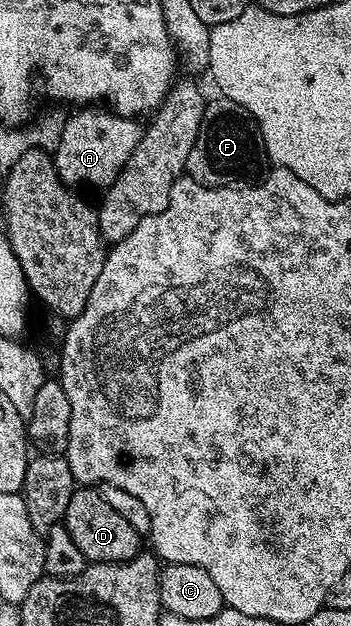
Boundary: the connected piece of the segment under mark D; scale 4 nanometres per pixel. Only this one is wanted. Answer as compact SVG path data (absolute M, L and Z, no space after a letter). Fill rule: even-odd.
M77 486L70 497L70 505L66 505L62 526L70 533L70 537L74 537L74 545L82 549L89 564L125 563L141 554L141 535L107 503L106 497L102 497L102 493L95 486Z

